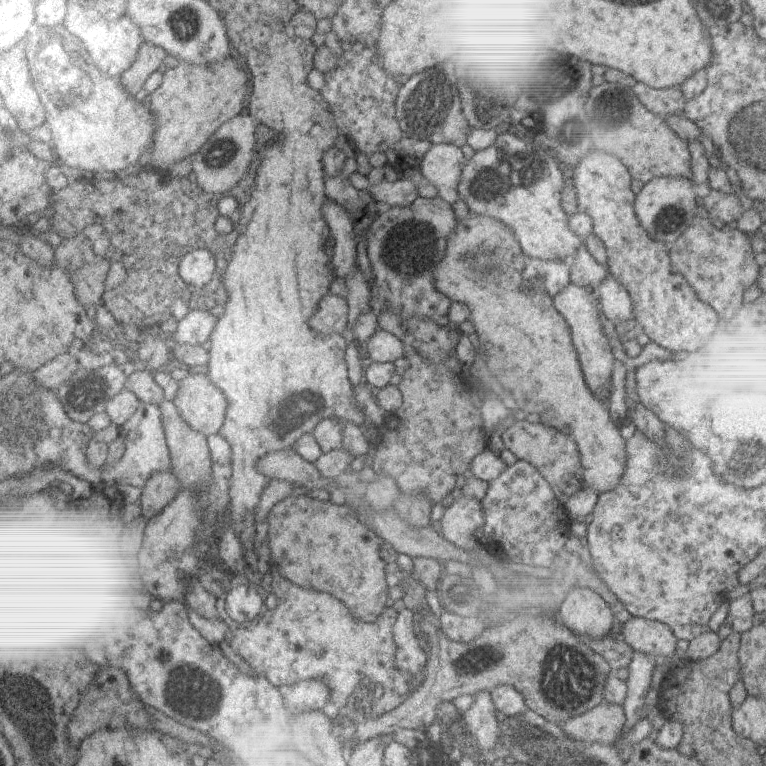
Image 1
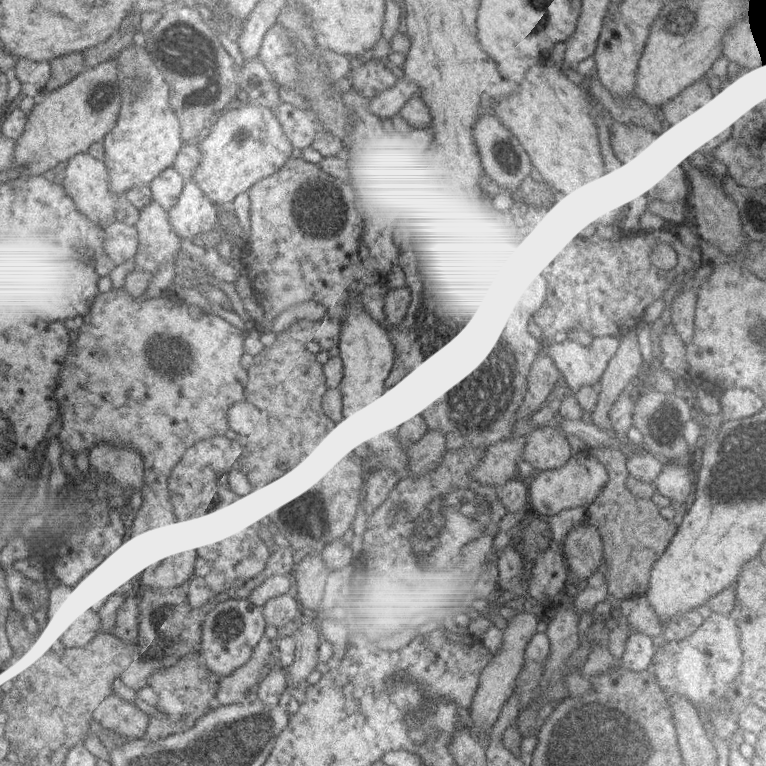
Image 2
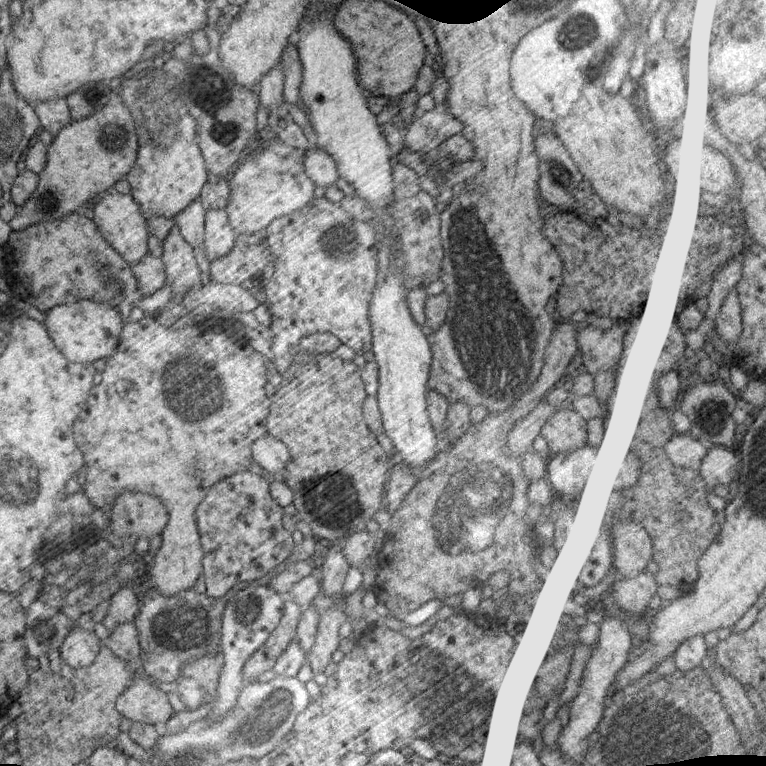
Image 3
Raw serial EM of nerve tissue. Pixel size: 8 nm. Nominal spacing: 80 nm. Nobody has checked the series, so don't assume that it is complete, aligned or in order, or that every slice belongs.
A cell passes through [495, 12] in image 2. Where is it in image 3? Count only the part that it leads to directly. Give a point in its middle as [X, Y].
[550, 64]

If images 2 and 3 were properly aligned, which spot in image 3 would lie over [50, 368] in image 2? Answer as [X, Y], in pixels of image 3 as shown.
[75, 406]

